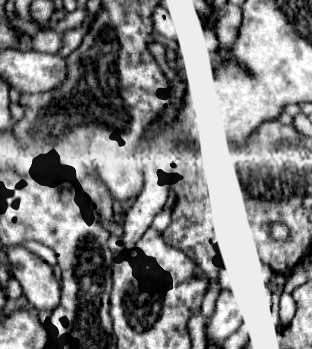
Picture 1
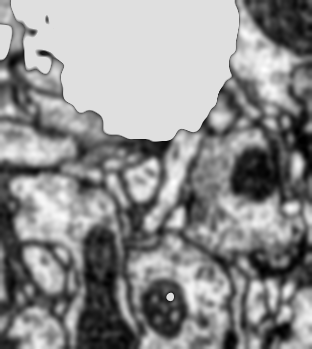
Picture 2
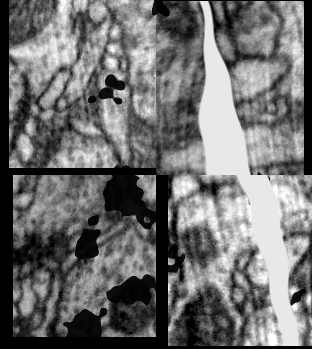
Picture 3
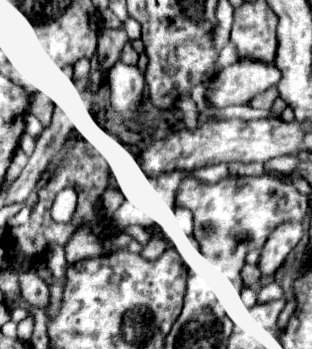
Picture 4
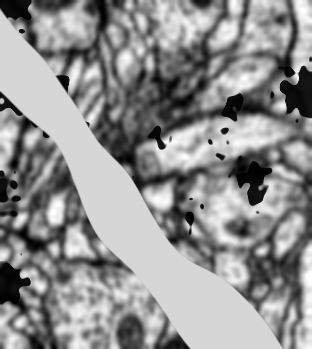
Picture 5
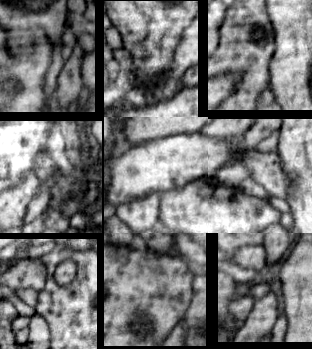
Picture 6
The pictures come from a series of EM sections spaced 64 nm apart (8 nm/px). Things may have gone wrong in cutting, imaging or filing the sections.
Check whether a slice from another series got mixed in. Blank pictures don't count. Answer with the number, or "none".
none

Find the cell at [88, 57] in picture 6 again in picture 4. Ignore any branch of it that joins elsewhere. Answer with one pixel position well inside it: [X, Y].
[127, 82]

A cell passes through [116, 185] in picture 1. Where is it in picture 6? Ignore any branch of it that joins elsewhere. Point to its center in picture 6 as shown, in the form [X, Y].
[143, 215]

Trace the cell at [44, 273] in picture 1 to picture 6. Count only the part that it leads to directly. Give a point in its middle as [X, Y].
[283, 233]

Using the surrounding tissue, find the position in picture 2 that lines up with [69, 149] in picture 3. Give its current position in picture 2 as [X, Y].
[238, 153]

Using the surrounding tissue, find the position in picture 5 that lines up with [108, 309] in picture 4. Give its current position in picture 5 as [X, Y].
[107, 310]

